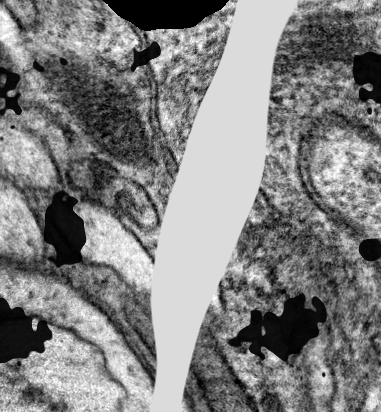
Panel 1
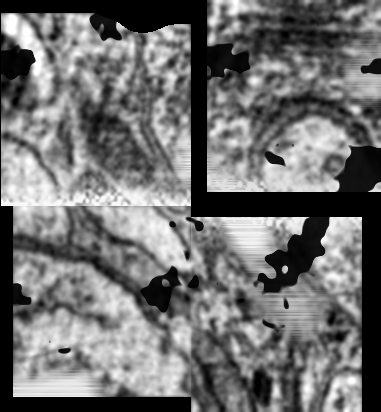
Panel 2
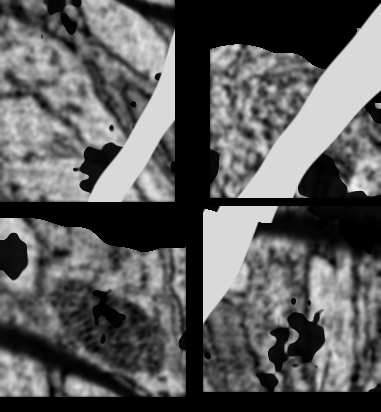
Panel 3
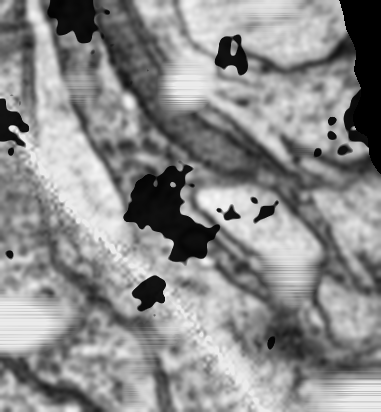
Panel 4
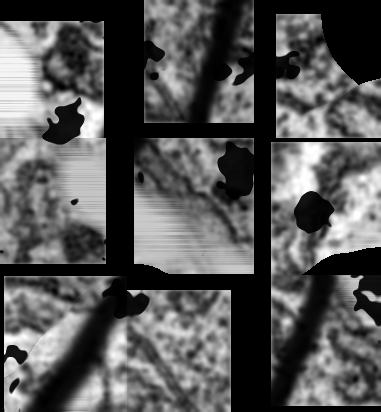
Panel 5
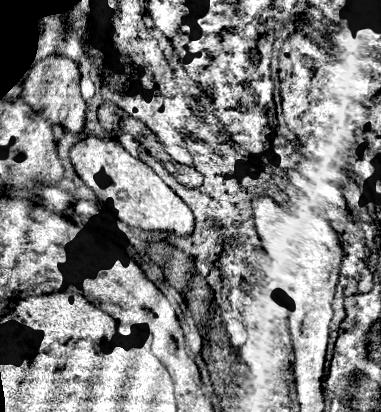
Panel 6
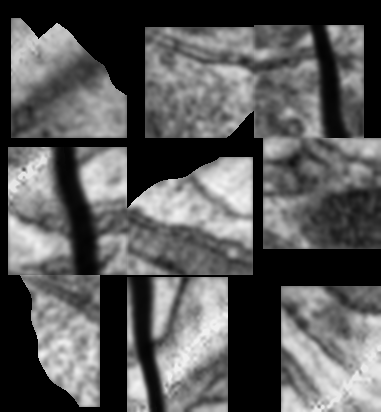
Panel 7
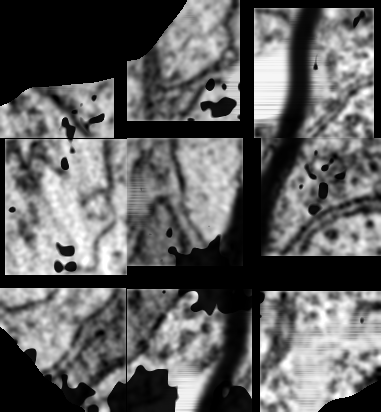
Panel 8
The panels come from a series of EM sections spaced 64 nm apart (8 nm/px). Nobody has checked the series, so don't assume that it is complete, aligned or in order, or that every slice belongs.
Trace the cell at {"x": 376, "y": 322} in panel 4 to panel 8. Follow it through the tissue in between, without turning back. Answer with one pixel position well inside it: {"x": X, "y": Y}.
{"x": 266, "y": 46}

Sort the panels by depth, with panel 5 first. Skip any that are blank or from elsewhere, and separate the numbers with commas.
5, 2, 1, 8, 3, 7, 6, 4

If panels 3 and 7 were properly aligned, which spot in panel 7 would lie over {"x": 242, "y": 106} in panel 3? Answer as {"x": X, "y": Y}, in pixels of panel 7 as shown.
{"x": 179, "y": 100}

